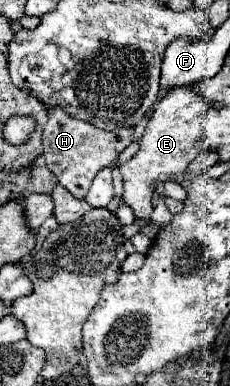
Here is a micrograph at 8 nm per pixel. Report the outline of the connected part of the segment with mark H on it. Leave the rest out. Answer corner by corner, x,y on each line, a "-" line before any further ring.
63,108
49,110
49,122
45,124
42,137
46,166
49,166
49,170
57,176
57,180
79,200
87,196
93,176
101,168
111,166
121,154
121,150
129,146
129,142
133,140
131,130
127,128
117,128
115,132
107,132
101,128
95,128
89,122
71,118

